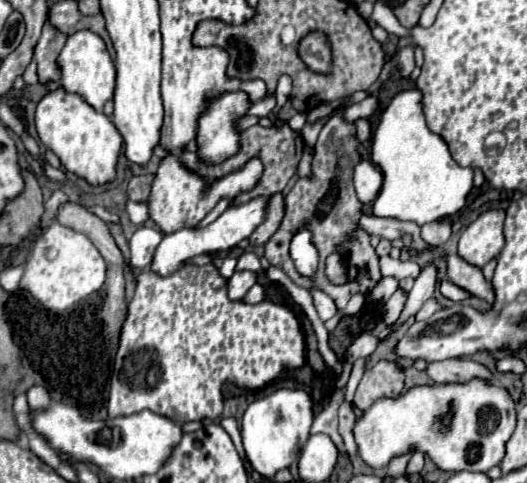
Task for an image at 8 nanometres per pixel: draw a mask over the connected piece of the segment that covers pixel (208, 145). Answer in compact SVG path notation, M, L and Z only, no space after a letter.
M237 92L237 94L223 94L215 102L209 104L207 112L199 120L199 130L197 130L197 144L199 144L199 156L207 162L221 162L229 156L233 156L239 150L239 130L233 126L233 120L239 116L245 116L249 110L249 100L247 94Z

